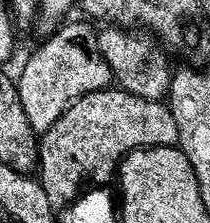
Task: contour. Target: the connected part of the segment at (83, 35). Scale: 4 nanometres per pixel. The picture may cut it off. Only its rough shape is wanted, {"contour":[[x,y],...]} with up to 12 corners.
{"contour":[[67,24],[18,76],[31,129],[109,89],[97,31]]}

